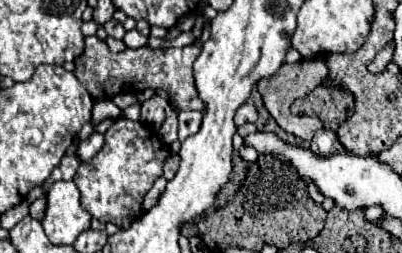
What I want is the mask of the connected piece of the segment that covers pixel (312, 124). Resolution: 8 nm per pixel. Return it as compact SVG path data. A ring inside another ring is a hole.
M313 58L313 60L301 60L301 62L295 62L295 64L283 64L283 68L269 80L259 80L257 82L257 88L259 88L259 94L263 96L263 104L265 108L269 110L269 114L275 118L275 122L289 134L295 134L299 136L301 140L309 142L313 138L313 134L323 128L323 122L315 116L293 116L289 112L289 106L293 100L297 98L303 98L307 96L311 90L315 90L323 78L329 74L325 62L321 62L319 58Z

